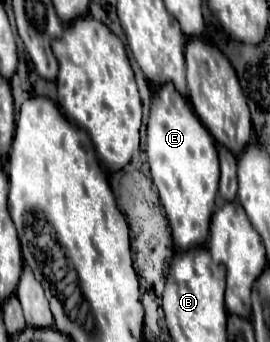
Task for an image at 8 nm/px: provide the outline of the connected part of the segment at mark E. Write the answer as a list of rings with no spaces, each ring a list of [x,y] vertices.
[[[166,83],[152,101],[146,153],[152,181],[166,209],[174,245],[184,251],[204,245],[210,233],[210,217],[218,193],[216,183],[220,179],[220,165],[212,135],[204,131],[204,125],[196,119],[190,103],[174,89],[172,83]]]

